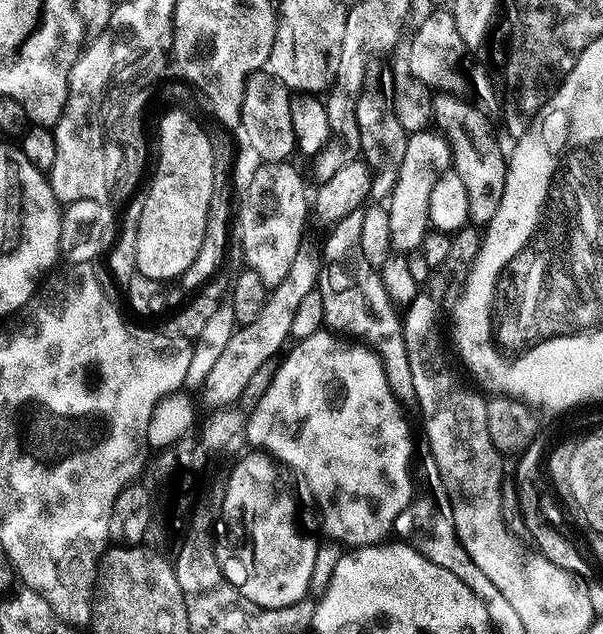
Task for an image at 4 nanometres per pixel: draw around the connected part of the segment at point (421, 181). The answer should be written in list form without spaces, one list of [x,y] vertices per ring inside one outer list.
[[[432,130],[414,132],[406,142],[406,154],[402,154],[402,166],[398,170],[396,184],[388,200],[390,238],[393,251],[407,254],[423,245],[428,234],[428,210],[430,190],[437,176],[452,163],[452,152],[443,136]]]

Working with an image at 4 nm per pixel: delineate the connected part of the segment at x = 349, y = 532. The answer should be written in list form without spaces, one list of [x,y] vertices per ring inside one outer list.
[[[321,330],[310,334],[310,338],[295,341],[283,353],[270,386],[248,414],[243,435],[248,436],[253,449],[267,452],[304,475],[320,507],[325,537],[343,546],[363,548],[366,544],[381,543],[392,523],[409,511],[414,500],[412,432],[403,411],[386,382],[384,367],[375,352],[361,343],[345,342],[339,335]]]

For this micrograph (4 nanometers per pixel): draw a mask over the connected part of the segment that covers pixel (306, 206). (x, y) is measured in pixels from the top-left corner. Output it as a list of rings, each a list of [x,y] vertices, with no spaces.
[[[292,162],[259,165],[261,168],[248,180],[240,202],[240,248],[247,267],[269,288],[277,288],[290,274],[290,265],[301,259],[300,243],[310,216],[310,188],[304,185]]]

